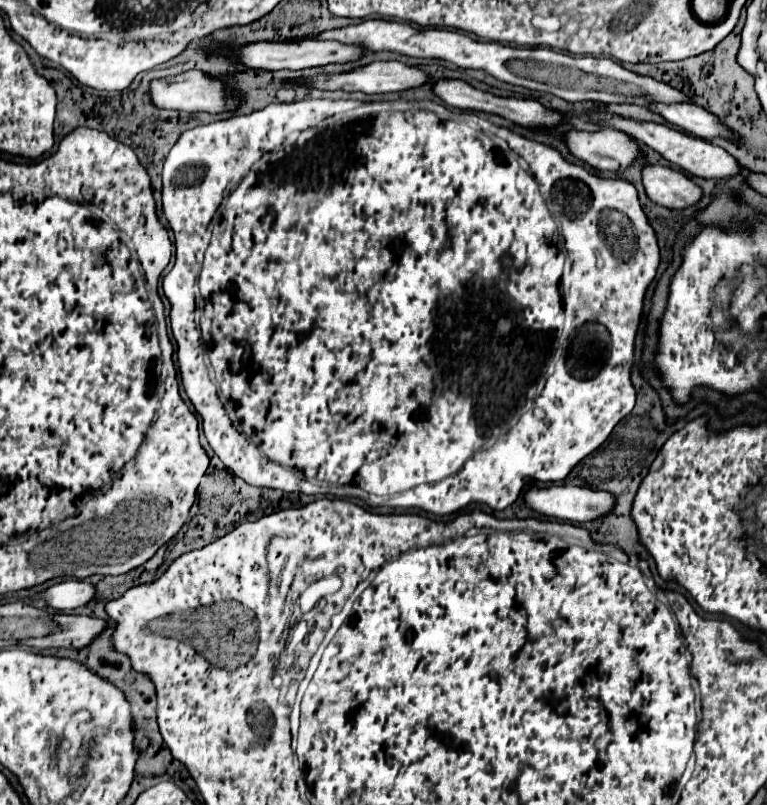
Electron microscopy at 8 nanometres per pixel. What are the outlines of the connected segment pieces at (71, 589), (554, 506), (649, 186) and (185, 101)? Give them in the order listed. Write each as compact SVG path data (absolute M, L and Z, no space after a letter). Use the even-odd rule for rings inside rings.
M62 581L56 583L40 593L36 593L38 599L42 599L46 603L46 607L54 609L54 611L70 611L76 607L86 605L92 597L94 597L94 587L86 581Z
M530 485L524 495L524 503L528 509L546 517L586 523L596 519L600 513L610 511L610 507L614 507L614 497L606 495L604 491L592 491L586 487Z
M646 165L642 183L648 197L668 209L688 209L702 199L702 189L684 173L662 165Z
M186 71L176 77L164 77L164 79L154 79L148 89L152 105L158 109L174 109L174 111L184 111L184 113L196 113L196 111L208 111L208 113L220 113L226 109L236 107L236 99L230 99L224 91L224 85L218 81L212 81L204 77L200 71Z

